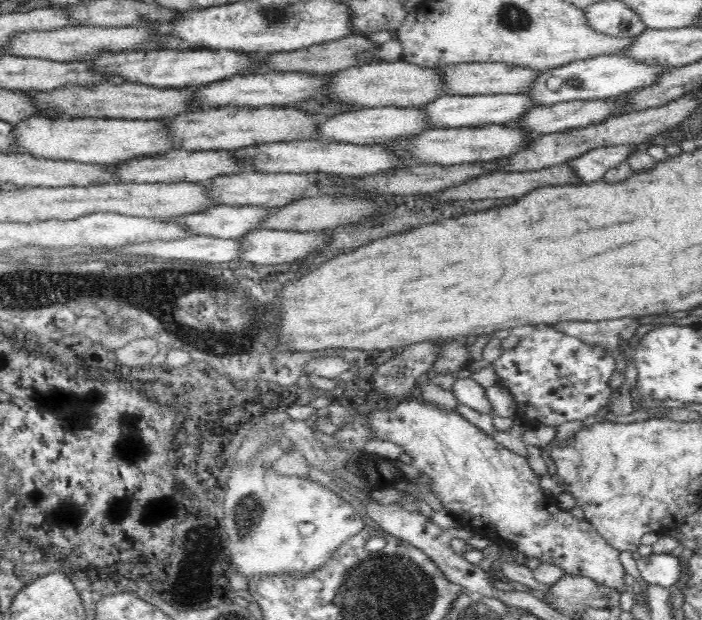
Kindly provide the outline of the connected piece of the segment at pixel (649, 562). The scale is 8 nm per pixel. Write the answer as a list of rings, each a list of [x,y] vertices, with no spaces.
[[[677,552],[652,553],[635,561],[644,582],[648,585],[670,588],[672,584],[678,582],[680,574],[682,574]]]

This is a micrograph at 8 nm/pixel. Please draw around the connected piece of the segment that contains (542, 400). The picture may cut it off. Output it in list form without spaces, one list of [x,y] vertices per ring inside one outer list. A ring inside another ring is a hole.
[[[541,325],[530,334],[523,336],[515,347],[502,353],[498,360],[492,362],[492,365],[498,375],[499,384],[510,392],[516,402],[515,418],[522,417],[523,413],[519,411],[521,406],[532,405],[536,408],[536,418],[524,418],[526,424],[530,424],[532,428],[542,424],[557,428],[566,422],[583,421],[601,412],[602,408],[607,406],[613,392],[608,382],[616,366],[614,360],[613,356],[604,352],[599,346],[590,346],[578,338],[560,332],[553,326]]]

